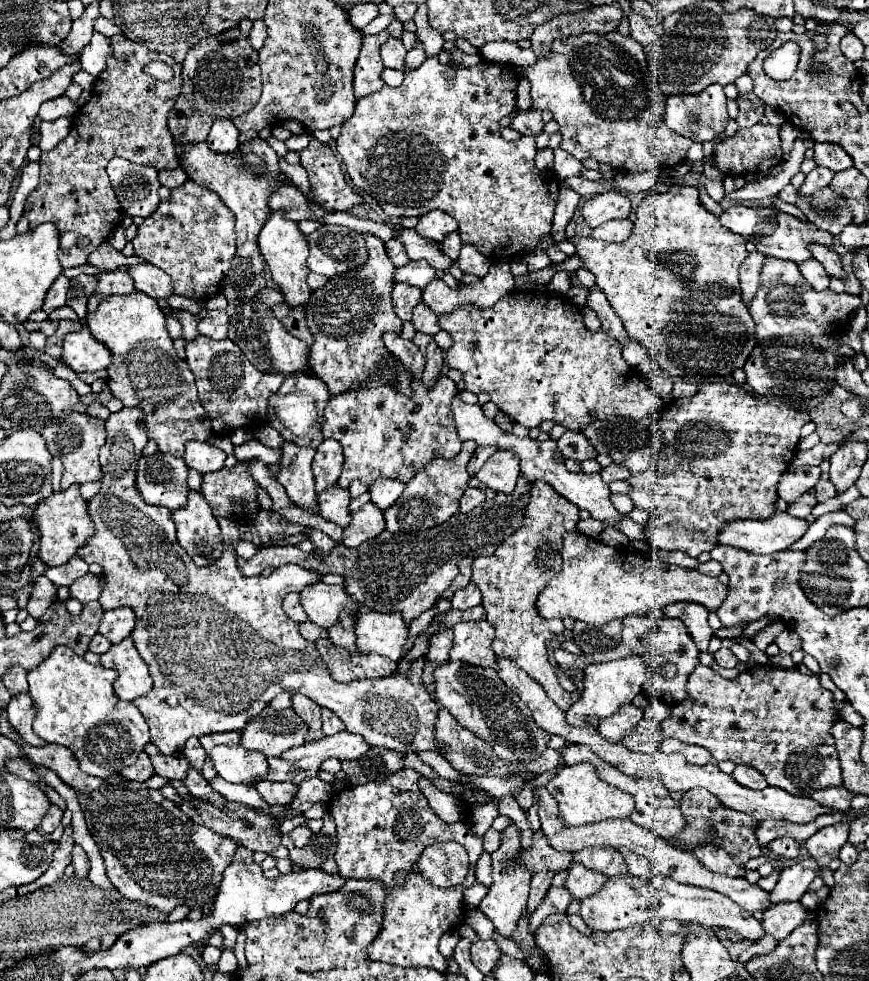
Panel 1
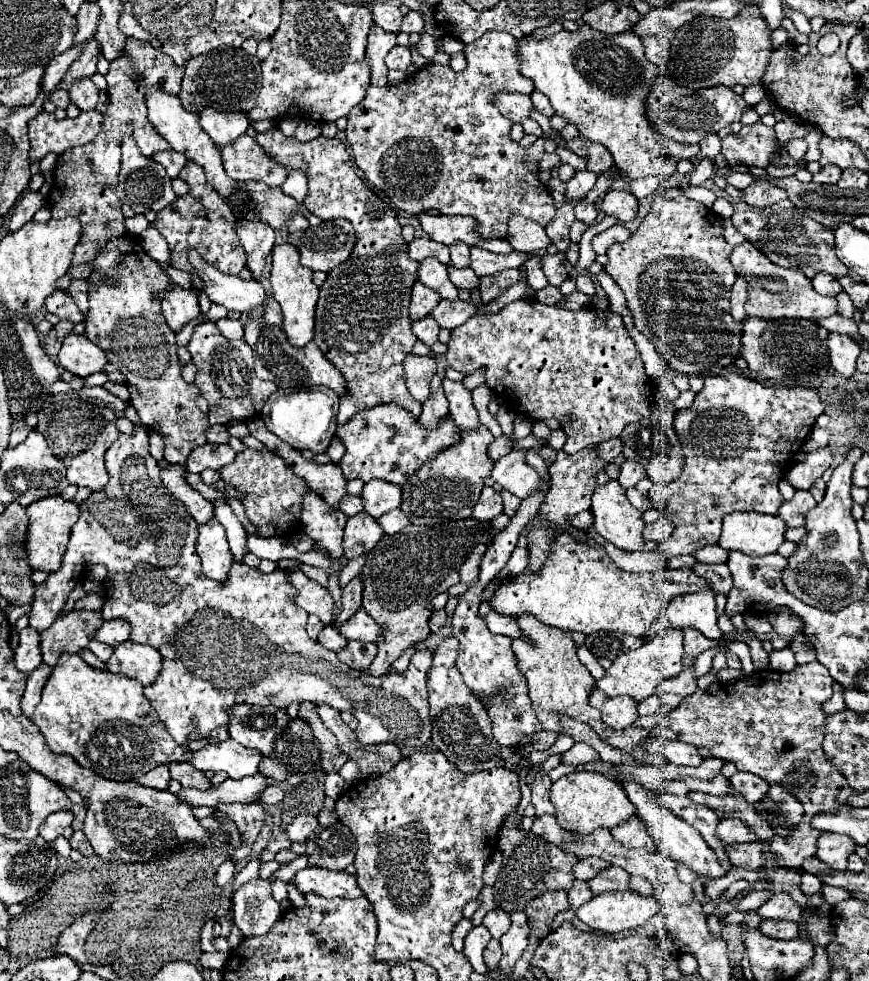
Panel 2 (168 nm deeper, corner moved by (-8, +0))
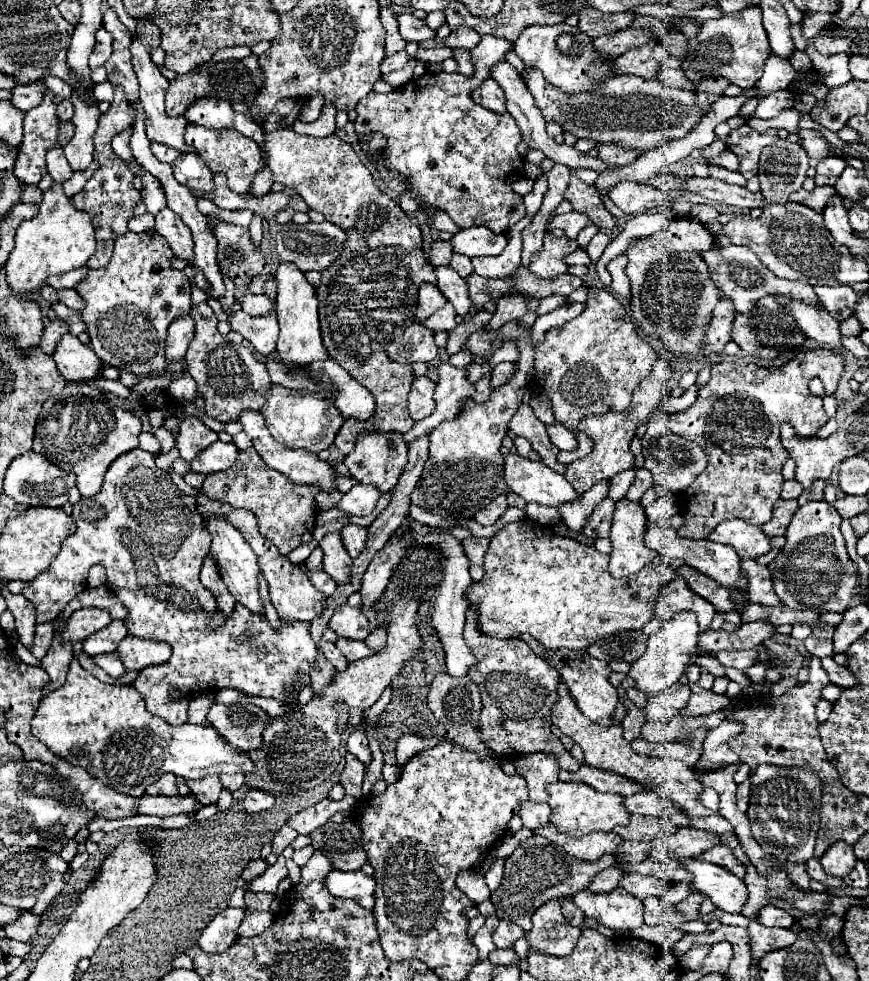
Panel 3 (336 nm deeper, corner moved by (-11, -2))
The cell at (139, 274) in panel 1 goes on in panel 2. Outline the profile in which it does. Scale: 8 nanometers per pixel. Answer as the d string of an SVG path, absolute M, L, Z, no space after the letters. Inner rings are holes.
M175 285L169 293L165 293L165 301L161 301L161 309L165 321L173 333L179 333L189 321L199 317L199 303L195 291L185 291Z

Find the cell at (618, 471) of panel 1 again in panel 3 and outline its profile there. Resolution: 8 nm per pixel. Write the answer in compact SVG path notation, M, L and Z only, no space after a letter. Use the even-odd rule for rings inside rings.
M642 467L642 469L638 469L634 483L630 485L630 489L628 489L628 493L626 493L626 499L638 503L640 497L642 497L642 493L644 493L646 489L650 489L650 487L652 487L652 475Z

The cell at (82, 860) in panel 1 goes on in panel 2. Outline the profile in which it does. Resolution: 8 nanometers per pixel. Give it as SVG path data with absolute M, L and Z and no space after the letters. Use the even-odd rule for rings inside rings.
M75 831L75 833L73 833L73 837L69 839L69 843L71 843L71 847L73 847L73 849L81 851L81 855L93 855L93 847L89 845L87 837L85 837L81 831Z

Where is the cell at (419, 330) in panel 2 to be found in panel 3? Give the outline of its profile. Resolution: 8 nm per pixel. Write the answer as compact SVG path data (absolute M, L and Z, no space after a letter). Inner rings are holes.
M412 323L400 337L396 337L388 345L388 357L398 363L416 363L426 361L430 363L438 355L438 347L434 343L434 333L428 331L422 323Z

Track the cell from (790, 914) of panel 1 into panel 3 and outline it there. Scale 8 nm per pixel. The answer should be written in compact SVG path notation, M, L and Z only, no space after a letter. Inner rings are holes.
M752 921L748 925L748 931L752 935L752 957L754 957L754 961L764 957L768 951L776 951L776 949L784 949L784 947L792 945L798 937L798 933L794 933L792 929L764 927L758 921Z

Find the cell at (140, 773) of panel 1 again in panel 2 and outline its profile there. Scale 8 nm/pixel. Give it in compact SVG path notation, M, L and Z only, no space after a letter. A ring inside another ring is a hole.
M161 765L161 767L157 767L157 769L151 769L149 775L141 777L139 785L163 791L163 789L169 787L169 781L171 781L171 777L169 777L169 767L167 767L167 765Z

